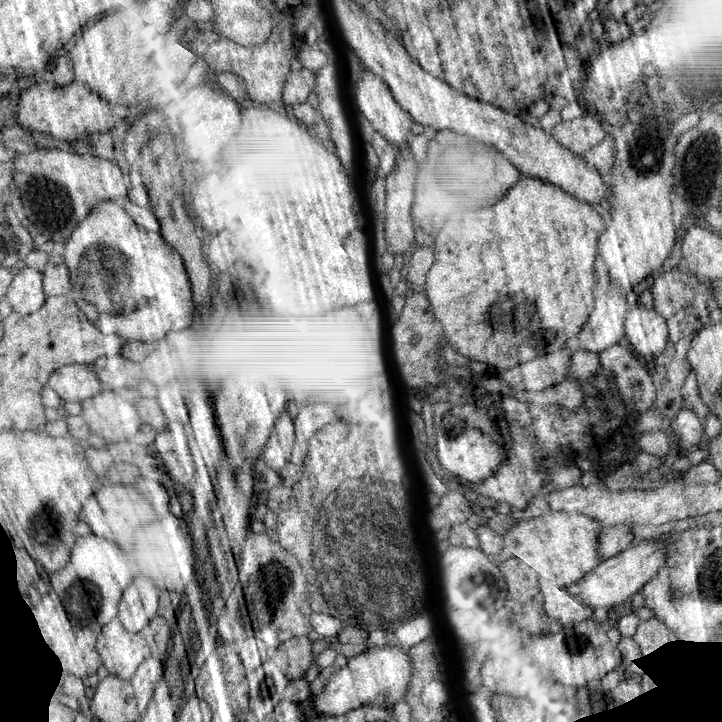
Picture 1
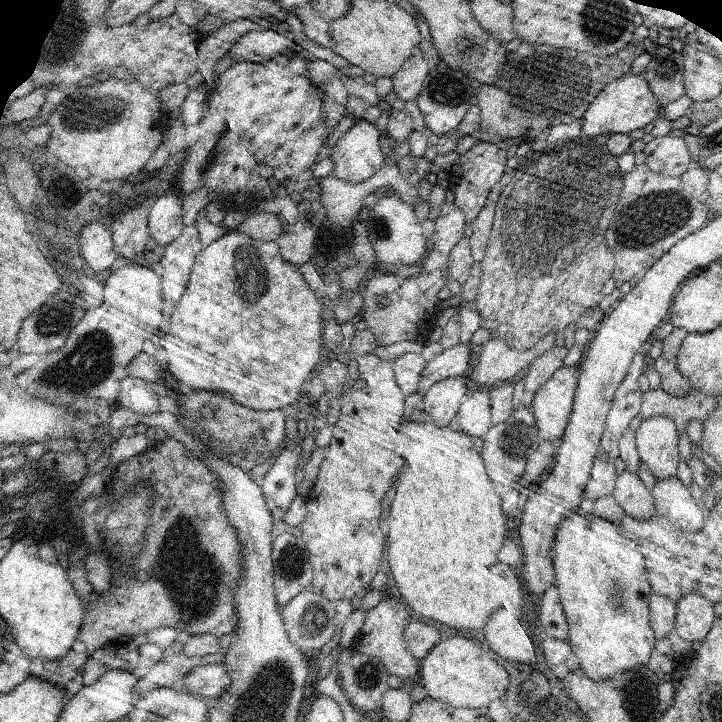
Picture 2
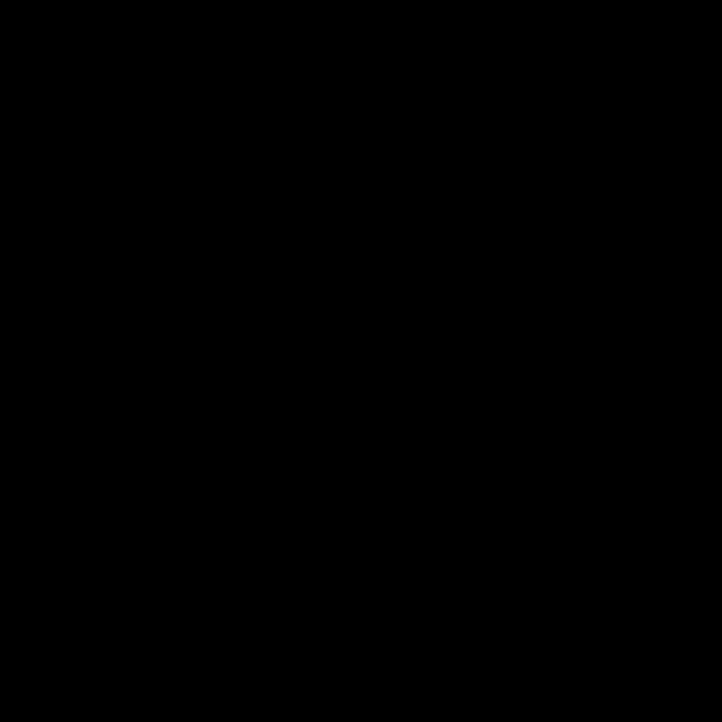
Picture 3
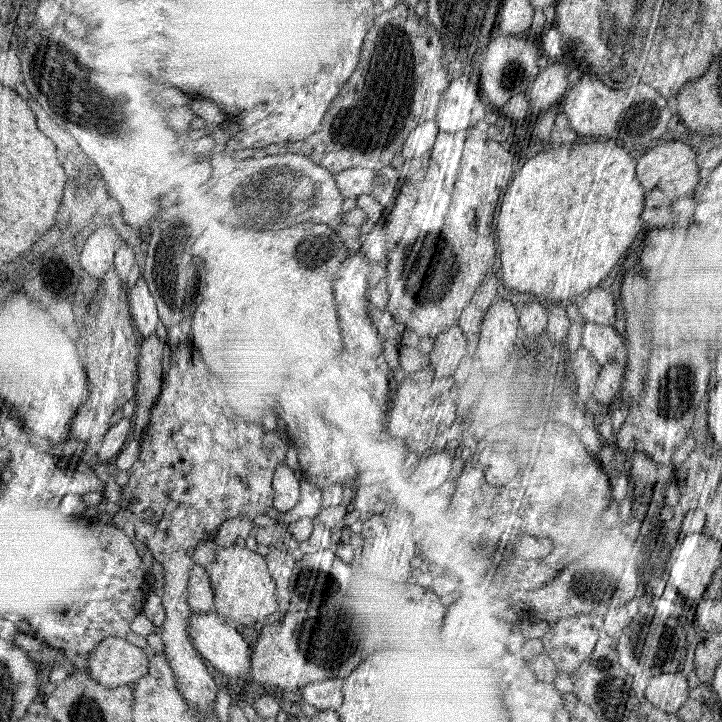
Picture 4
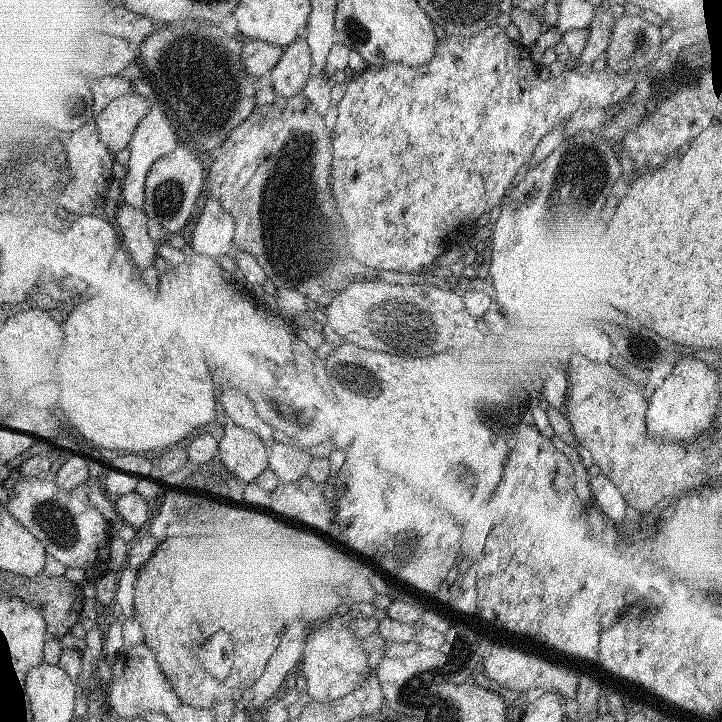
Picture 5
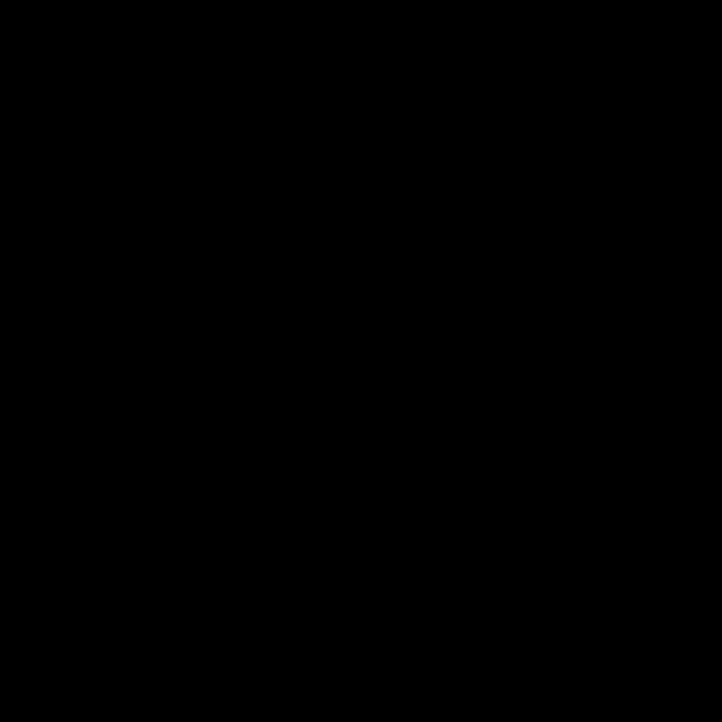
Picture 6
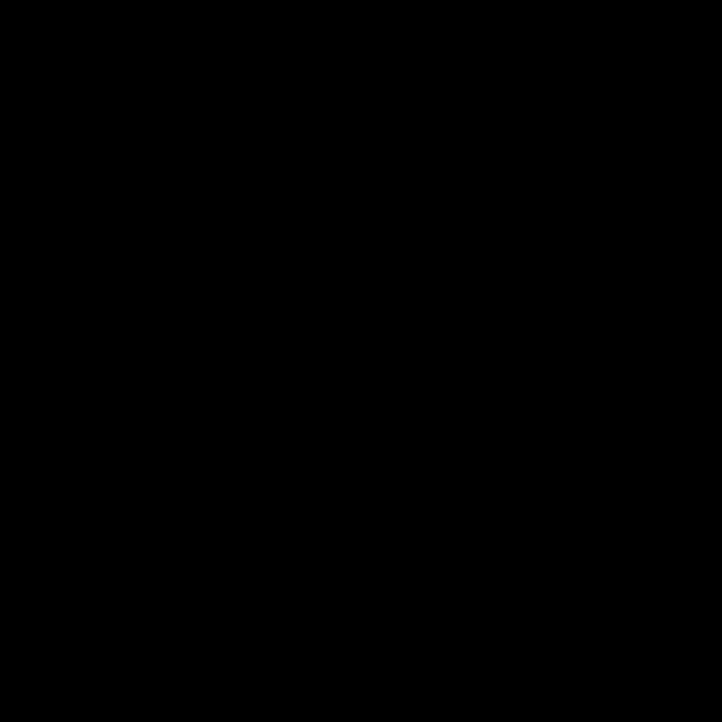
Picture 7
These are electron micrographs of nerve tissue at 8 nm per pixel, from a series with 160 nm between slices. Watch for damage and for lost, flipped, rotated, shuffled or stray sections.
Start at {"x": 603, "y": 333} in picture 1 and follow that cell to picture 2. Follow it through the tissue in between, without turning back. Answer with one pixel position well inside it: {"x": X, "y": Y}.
{"x": 177, "y": 262}

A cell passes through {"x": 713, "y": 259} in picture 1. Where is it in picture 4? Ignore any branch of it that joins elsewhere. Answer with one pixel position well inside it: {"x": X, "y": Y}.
{"x": 99, "y": 253}

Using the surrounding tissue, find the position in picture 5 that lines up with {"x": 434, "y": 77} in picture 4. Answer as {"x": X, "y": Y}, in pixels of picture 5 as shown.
{"x": 237, "y": 183}

